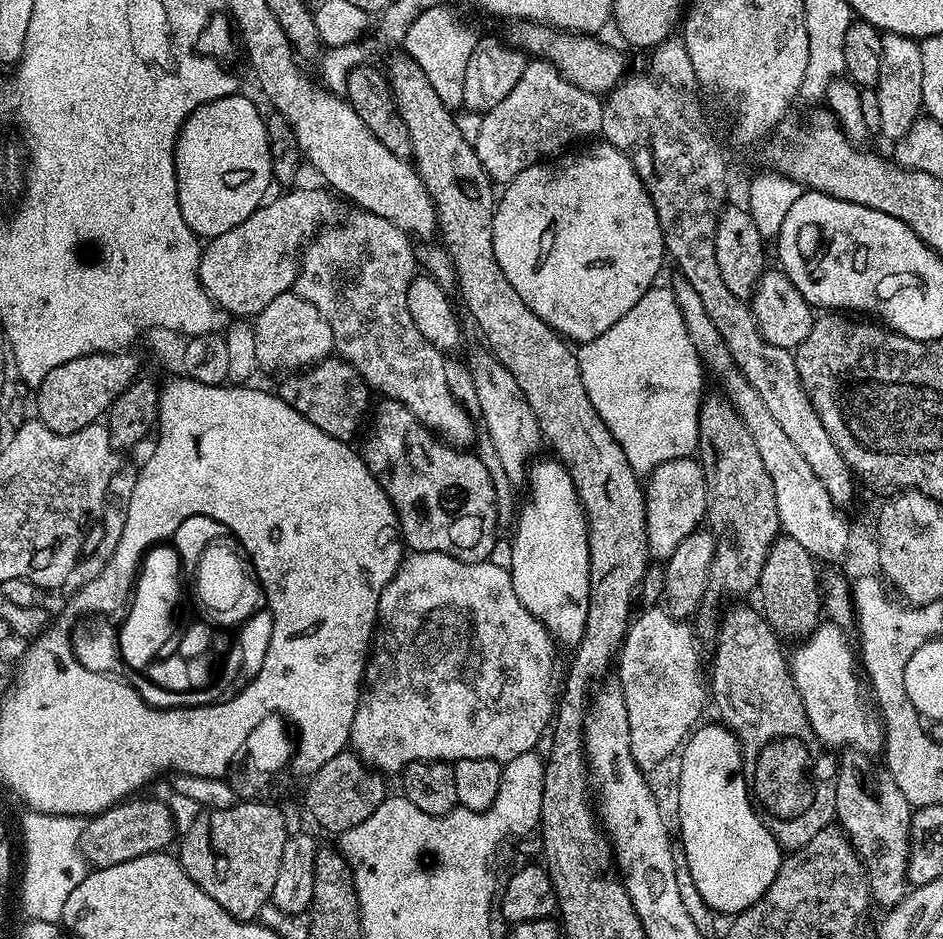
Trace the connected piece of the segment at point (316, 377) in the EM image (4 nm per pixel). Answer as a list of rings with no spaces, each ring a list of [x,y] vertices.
[[[333,354],[327,360],[320,360],[310,368],[294,372],[283,377],[284,380],[278,388],[280,395],[287,404],[294,406],[302,418],[314,422],[318,430],[326,430],[330,438],[348,442],[352,435],[360,428],[360,423],[365,420],[370,412],[368,396],[370,389],[368,383],[358,374],[356,367],[350,362],[341,360]]]

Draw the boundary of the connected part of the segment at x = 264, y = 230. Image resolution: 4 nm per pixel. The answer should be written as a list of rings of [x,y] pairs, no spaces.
[[[300,187],[281,191],[284,193],[277,200],[269,199],[261,204],[246,222],[238,222],[234,230],[211,237],[203,245],[200,284],[216,307],[227,312],[229,317],[255,318],[278,298],[278,294],[293,291],[296,273],[300,271],[302,249],[331,214],[334,198],[328,190]]]

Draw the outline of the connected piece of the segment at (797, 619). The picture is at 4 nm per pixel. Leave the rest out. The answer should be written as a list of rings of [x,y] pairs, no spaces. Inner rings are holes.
[[[781,534],[770,546],[770,554],[766,554],[766,566],[762,566],[758,595],[764,603],[762,615],[777,636],[803,638],[821,623],[822,580],[820,584],[816,566],[817,561],[806,550],[806,546],[794,542],[794,538]]]

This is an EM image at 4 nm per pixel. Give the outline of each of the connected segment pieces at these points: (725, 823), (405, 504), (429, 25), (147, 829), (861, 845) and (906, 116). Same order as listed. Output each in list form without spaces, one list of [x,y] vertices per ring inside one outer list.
[[[701,723],[689,735],[679,753],[680,785],[676,788],[676,808],[680,811],[680,836],[684,839],[682,851],[688,864],[687,875],[692,876],[697,894],[704,899],[706,907],[716,912],[739,914],[758,902],[758,898],[766,894],[770,882],[774,882],[780,869],[782,849],[752,806],[742,771],[740,744],[735,734],[723,723],[715,723]]]
[[[387,398],[381,399],[379,402],[381,404],[377,408],[375,405],[374,415],[371,417],[371,420],[373,419],[372,429],[369,430],[368,437],[364,440],[362,455],[365,466],[374,474],[374,478],[380,483],[382,490],[386,490],[386,494],[398,514],[398,518],[400,519],[400,533],[405,545],[412,552],[441,552],[447,556],[453,556],[456,560],[464,560],[468,564],[478,564],[487,561],[490,550],[494,546],[494,542],[498,539],[498,532],[496,532],[496,484],[492,481],[492,476],[488,473],[487,466],[478,457],[471,456],[471,451],[461,450],[440,439],[425,424],[418,422],[418,418],[414,418],[414,414],[410,414],[410,410],[406,410],[406,406],[402,406],[402,402]]]
[[[445,5],[420,12],[402,41],[403,49],[415,61],[437,91],[442,102],[451,108],[463,103],[462,87],[470,54],[478,39],[477,32],[464,26]]]
[[[132,798],[121,802],[115,808],[108,808],[100,815],[91,817],[83,825],[80,832],[80,853],[93,869],[118,866],[118,862],[130,862],[146,854],[165,851],[169,847],[167,844],[172,839],[177,839],[178,829],[172,821],[172,811],[168,809],[167,803],[163,799],[140,799]]]
[[[848,750],[839,757],[836,769],[836,814],[835,823],[844,829],[844,834],[852,844],[852,849],[860,856],[864,869],[868,872],[868,891],[871,899],[881,904],[881,909],[893,908],[902,902],[904,893],[909,891],[908,882],[908,835],[910,822],[914,811],[912,805],[906,802],[902,790],[894,782],[894,778],[887,770],[880,772],[872,768],[867,755],[863,752]]]
[[[893,32],[882,35],[882,67],[878,69],[878,82],[875,86],[878,94],[879,116],[882,117],[882,126],[879,130],[881,137],[885,136],[889,142],[897,142],[903,139],[904,135],[917,119],[922,116],[924,103],[922,102],[922,54],[917,41],[911,36],[899,36]]]

